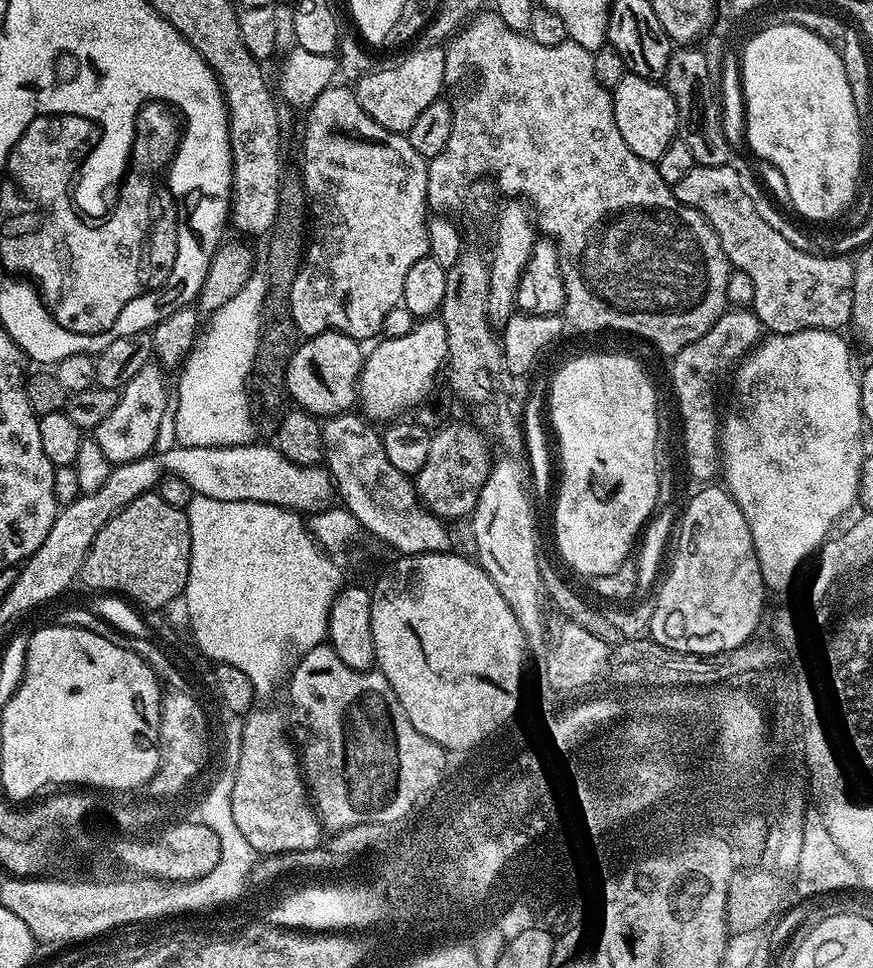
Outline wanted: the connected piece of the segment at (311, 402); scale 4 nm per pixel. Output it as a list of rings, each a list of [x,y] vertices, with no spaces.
[[[319,332],[297,347],[286,370],[288,396],[296,399],[301,409],[317,418],[331,418],[349,411],[357,403],[360,370],[366,355],[361,341],[341,332]]]

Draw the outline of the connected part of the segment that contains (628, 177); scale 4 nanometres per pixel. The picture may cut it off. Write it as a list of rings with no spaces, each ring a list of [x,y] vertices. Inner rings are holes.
[[[480,10],[447,43],[443,76],[446,99],[452,105],[454,114],[454,126],[450,126],[450,138],[442,149],[442,154],[428,161],[429,209],[448,210],[444,208],[454,207],[459,202],[460,195],[479,176],[493,176],[497,186],[508,195],[508,198],[532,200],[530,208],[537,229],[555,242],[558,248],[560,276],[565,286],[563,319],[571,327],[573,324],[580,332],[600,332],[603,328],[613,328],[616,332],[633,332],[634,335],[649,340],[658,351],[665,352],[665,357],[671,358],[686,346],[690,346],[690,342],[702,338],[702,334],[706,334],[706,330],[710,330],[710,326],[718,322],[718,318],[724,315],[729,307],[726,282],[730,265],[728,257],[721,248],[721,240],[708,220],[696,208],[678,202],[675,189],[663,182],[655,163],[638,158],[634,150],[630,150],[630,146],[626,145],[626,140],[622,138],[618,124],[614,120],[611,91],[601,86],[594,75],[591,52],[569,39],[556,46],[539,45],[525,33],[510,30],[510,26],[506,26],[506,22],[498,18],[495,10],[488,10],[488,12]]]

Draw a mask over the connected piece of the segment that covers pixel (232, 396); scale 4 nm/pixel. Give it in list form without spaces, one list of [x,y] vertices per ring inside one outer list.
[[[253,274],[234,298],[210,316],[207,321],[209,324],[203,325],[195,347],[179,369],[180,385],[174,388],[174,397],[177,400],[177,438],[183,447],[236,447],[239,444],[253,443],[254,416],[248,399],[248,375],[252,369],[254,354],[258,350],[260,315],[267,285],[263,275]]]

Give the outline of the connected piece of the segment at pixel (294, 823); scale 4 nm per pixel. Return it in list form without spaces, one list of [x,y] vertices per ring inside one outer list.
[[[259,708],[243,717],[241,757],[234,763],[236,777],[230,780],[234,822],[258,854],[319,849],[320,817],[310,799],[297,749],[286,731],[285,717],[283,720],[276,712]]]

